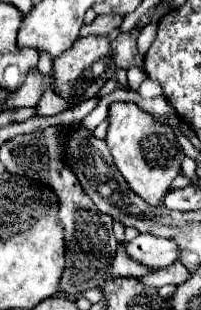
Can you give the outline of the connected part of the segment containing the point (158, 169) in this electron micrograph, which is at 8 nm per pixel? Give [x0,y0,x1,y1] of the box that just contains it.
[105,101,185,205]

